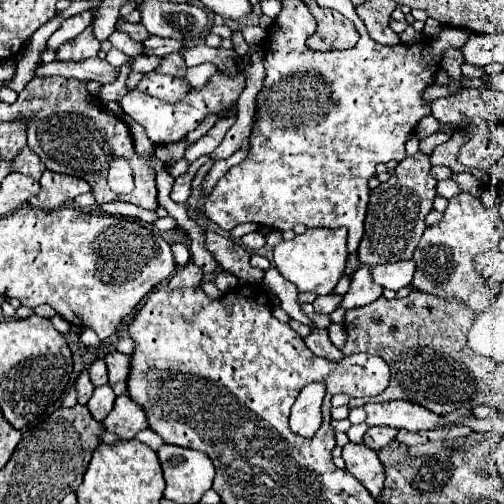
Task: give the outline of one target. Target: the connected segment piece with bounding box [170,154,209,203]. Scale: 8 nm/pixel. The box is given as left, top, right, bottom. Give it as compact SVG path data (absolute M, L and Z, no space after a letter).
M209 155L199 157L183 175L175 179L175 184L170 193L174 202L185 203L191 195L191 183L198 169L209 160Z

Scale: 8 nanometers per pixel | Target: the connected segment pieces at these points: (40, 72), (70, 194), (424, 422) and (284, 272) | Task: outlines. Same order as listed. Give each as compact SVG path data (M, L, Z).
M87 58L81 62L59 62L53 60L49 64L39 62L35 68L35 76L63 76L77 80L93 80L99 84L109 84L117 80L119 68L113 68L107 60Z
M45 170L41 180L39 180L39 194L29 198L29 204L41 210L53 210L63 206L65 202L75 200L79 194L87 194L89 192L89 184L81 178L75 176L65 176L65 174L57 174L51 170Z
M397 400L383 404L365 404L367 426L393 426L397 430L433 430L437 416L419 404Z
M307 228L303 234L295 236L289 242L281 242L273 248L273 260L281 276L291 280L299 292L315 292L315 294L331 294L337 280L343 276L345 260L347 260L347 230L345 228Z

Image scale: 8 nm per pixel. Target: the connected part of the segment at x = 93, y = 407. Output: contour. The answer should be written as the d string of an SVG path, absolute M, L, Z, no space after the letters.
M105 384L101 388L95 388L91 400L87 402L87 408L89 408L91 416L97 418L97 422L103 422L103 418L111 412L113 402L115 402L115 394L113 394L113 390L109 390L109 384Z

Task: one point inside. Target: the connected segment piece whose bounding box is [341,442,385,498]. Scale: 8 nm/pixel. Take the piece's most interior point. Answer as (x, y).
(362, 462)

